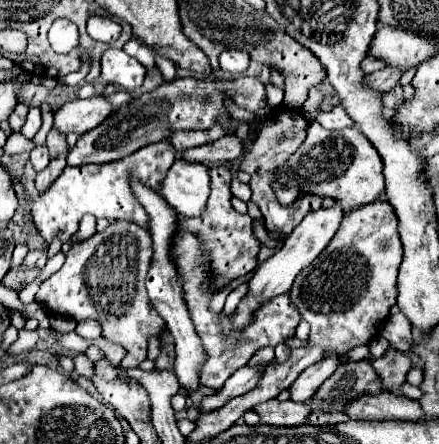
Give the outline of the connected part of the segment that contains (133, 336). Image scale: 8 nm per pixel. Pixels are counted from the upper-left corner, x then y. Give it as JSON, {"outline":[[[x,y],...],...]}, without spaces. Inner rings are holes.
{"outline":[[[114,221],[106,227],[102,233],[94,233],[90,239],[74,245],[66,253],[64,267],[54,273],[48,281],[40,285],[40,291],[36,295],[36,301],[42,301],[48,305],[50,313],[54,315],[68,315],[74,319],[96,319],[102,323],[102,337],[110,339],[112,343],[122,345],[128,355],[122,359],[122,369],[138,367],[140,361],[146,359],[148,351],[148,339],[154,335],[160,335],[162,331],[162,319],[158,319],[158,313],[154,307],[150,307],[150,299],[146,295],[146,273],[152,259],[152,241],[144,227],[138,227],[136,223],[122,223]]]}

